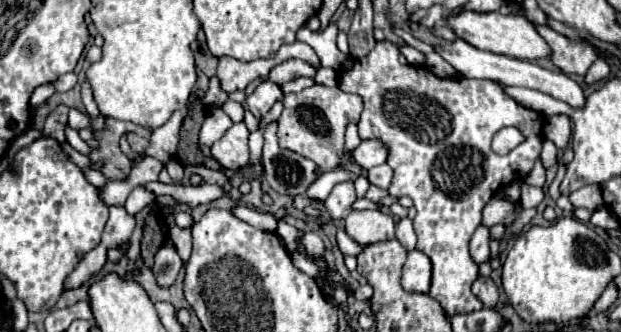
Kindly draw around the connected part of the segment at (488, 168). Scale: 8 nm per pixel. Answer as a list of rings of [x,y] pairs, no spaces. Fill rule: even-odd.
[[[383,40],[355,66],[339,76],[339,88],[345,92],[355,92],[363,98],[363,114],[359,120],[359,136],[379,138],[389,146],[387,164],[393,166],[393,182],[389,194],[395,198],[409,196],[417,208],[413,228],[417,234],[417,250],[427,254],[433,262],[433,278],[429,296],[435,298],[447,312],[473,312],[481,310],[481,300],[473,296],[471,284],[477,280],[477,264],[469,256],[469,240],[475,228],[481,224],[481,210],[491,200],[491,196],[509,182],[525,180],[531,172],[533,162],[541,154],[543,142],[543,116],[535,110],[525,110],[519,106],[501,84],[493,80],[473,80],[473,78],[439,78],[427,66],[401,66],[397,60],[397,46]],[[505,128],[519,128],[527,140],[513,148],[509,154],[499,156],[491,150],[493,136]]]

